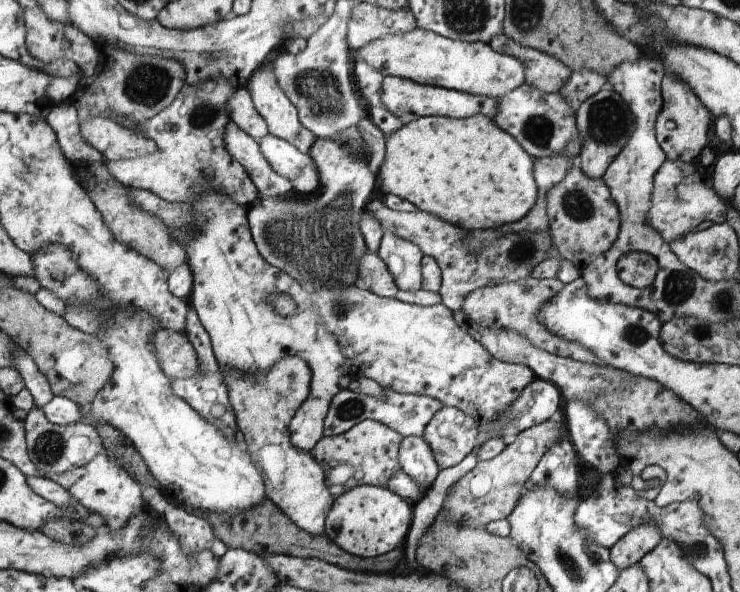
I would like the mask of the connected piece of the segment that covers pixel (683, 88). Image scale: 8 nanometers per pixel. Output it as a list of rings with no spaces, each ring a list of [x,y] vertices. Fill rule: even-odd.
[[[666,75],[661,82],[663,96],[662,110],[658,113],[655,122],[655,135],[658,144],[663,148],[665,155],[671,161],[692,163],[694,158],[708,144],[708,132],[713,116],[703,102],[689,90],[685,82],[676,77]]]

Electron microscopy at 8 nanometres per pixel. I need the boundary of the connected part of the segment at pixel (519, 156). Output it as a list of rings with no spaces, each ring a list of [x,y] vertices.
[[[477,114],[463,119],[434,115],[413,119],[386,136],[385,149],[385,159],[377,172],[382,178],[382,192],[408,200],[421,211],[459,226],[466,232],[498,229],[504,224],[516,222],[526,216],[536,202],[538,184],[533,175],[534,158],[509,131],[502,130],[486,115]]]

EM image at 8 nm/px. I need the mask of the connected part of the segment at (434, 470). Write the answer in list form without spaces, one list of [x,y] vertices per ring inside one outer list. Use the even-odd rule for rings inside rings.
[[[405,437],[400,450],[401,469],[415,480],[422,489],[428,490],[440,472],[436,456],[423,437]]]

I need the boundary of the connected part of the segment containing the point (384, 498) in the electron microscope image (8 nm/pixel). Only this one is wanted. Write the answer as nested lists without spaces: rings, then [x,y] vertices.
[[[360,485],[333,502],[325,520],[324,534],[350,554],[376,558],[384,552],[395,553],[395,549],[400,548],[409,534],[410,522],[413,522],[412,508],[401,495],[394,494],[388,486]]]

